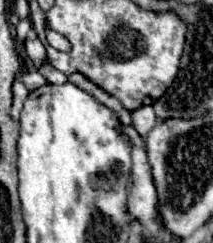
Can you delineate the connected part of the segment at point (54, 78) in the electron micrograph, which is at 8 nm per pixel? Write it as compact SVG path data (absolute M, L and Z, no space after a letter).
M51 62L41 64L37 70L39 70L39 74L45 76L45 80L47 80L49 84L61 84L61 82L67 82L67 76L65 76L63 72L59 72Z

